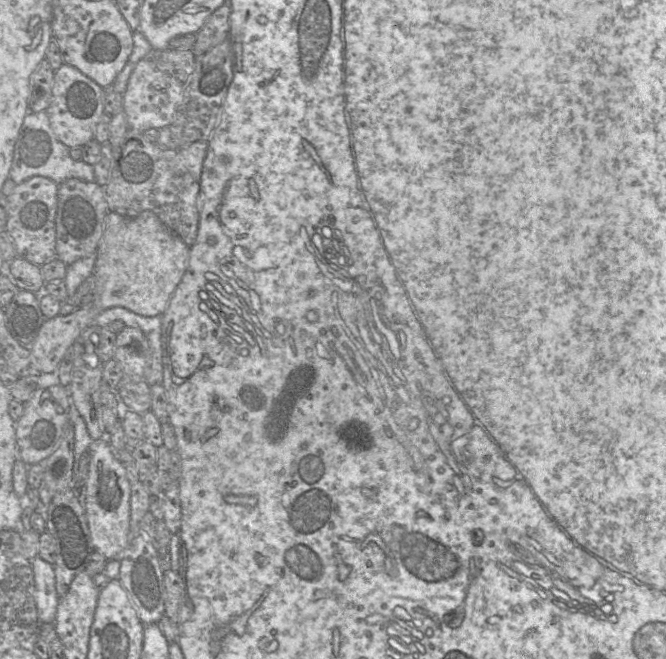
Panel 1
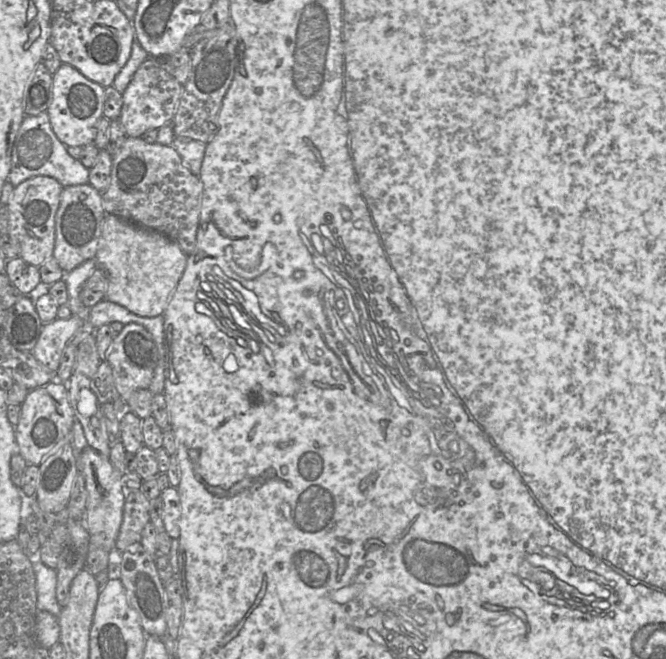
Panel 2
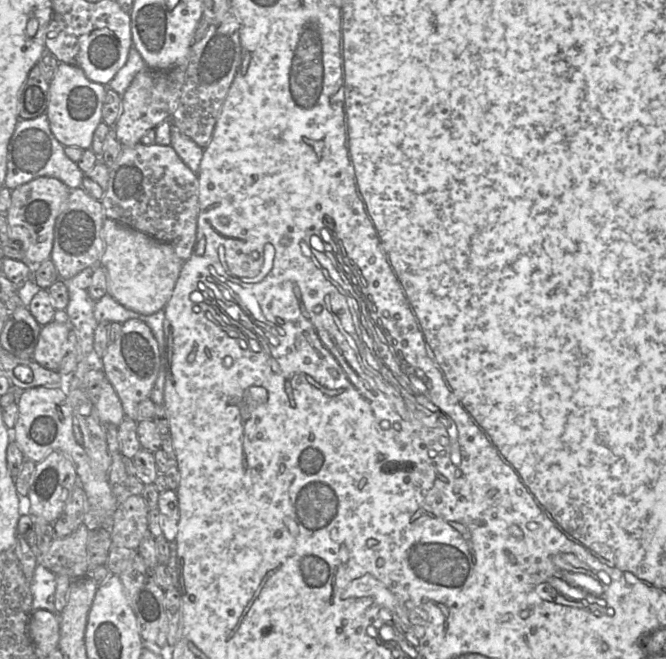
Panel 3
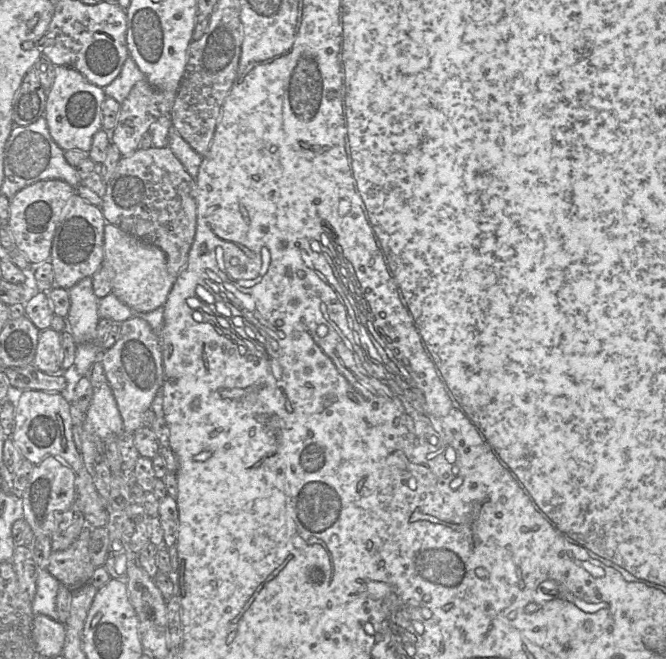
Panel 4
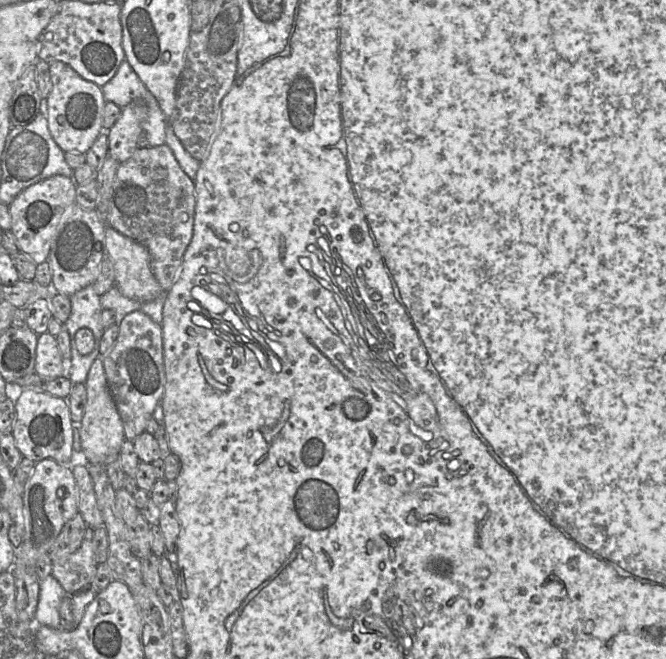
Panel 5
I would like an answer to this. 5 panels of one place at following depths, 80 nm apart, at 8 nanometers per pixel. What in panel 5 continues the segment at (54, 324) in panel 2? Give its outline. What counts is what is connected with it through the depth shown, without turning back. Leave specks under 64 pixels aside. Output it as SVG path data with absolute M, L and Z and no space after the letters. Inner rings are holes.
M45 332L38 336L34 371L47 378L68 377L67 366L56 337Z

